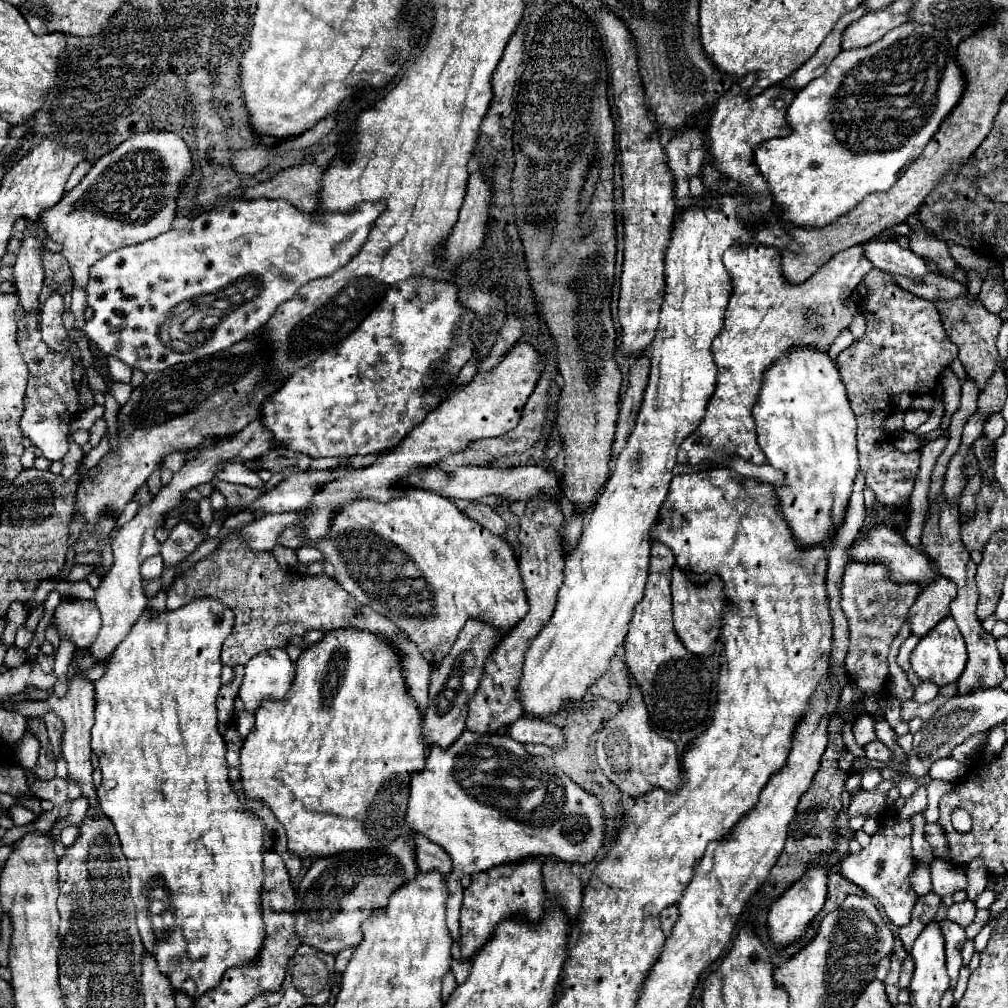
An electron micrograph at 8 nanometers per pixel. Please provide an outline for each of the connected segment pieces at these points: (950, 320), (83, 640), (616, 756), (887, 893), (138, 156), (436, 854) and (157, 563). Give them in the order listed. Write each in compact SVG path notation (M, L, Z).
M962 293L952 301L934 299L934 303L942 315L942 323L944 323L948 339L954 345L958 345L958 359L962 361L962 365L966 369L966 377L970 381L974 381L974 385L982 393L986 389L990 377L994 375L994 371L1000 367L1000 355L996 349L996 337L998 337L998 331L1002 325L1000 315L986 311L986 307L978 301L978 297L970 297L968 293Z
M64 599L52 617L54 627L62 639L68 639L76 649L90 649L100 631L100 611L94 601Z
M632 685L628 703L620 709L616 717L612 717L604 729L598 733L596 757L602 773L618 787L618 791L630 799L638 799L652 789L664 789L668 793L676 793L682 785L682 769L680 755L676 745L670 739L660 737L648 719L646 705L642 701L640 687Z
M894 817L894 827L882 823L880 831L872 837L872 841L866 849L862 849L858 855L850 855L842 861L842 875L846 879L850 879L852 883L856 883L866 895L874 897L884 907L888 919L896 927L908 925L908 913L912 911L912 905L918 899L908 883L908 873L914 869L910 833L912 833L912 823L898 821Z
M140 133L128 141L124 141L120 147L116 147L112 153L104 155L102 159L92 165L88 175L70 191L66 193L60 203L56 203L52 209L42 213L42 219L46 221L46 233L50 239L58 241L64 249L62 255L66 257L72 277L74 277L74 291L72 291L72 307L70 311L76 317L74 328L82 330L86 320L84 312L86 309L86 283L92 263L96 259L108 255L114 249L126 247L126 245L138 245L148 241L150 237L158 237L164 231L172 229L174 211L176 211L176 197L180 191L182 181L192 173L192 153L188 151L186 143L176 133Z
M414 833L412 841L416 841L416 861L418 861L418 869L422 873L438 871L442 877L448 877L452 873L452 869L454 869L452 859L440 845L428 841L420 833Z
M160 555L148 557L148 561L144 561L144 565L142 565L142 579L160 577L160 569L162 569L162 557Z

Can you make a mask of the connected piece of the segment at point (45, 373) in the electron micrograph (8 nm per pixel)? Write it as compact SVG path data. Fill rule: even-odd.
M18 305L16 309L16 325L18 325L18 345L24 355L24 361L30 369L28 387L26 387L26 399L24 399L24 413L20 417L20 431L24 437L32 439L36 447L42 449L44 457L50 461L60 461L68 453L68 431L70 423L74 419L74 409L78 409L78 391L74 387L72 379L72 355L66 353L54 353L40 335L40 327L32 333L26 329L24 321L24 309Z

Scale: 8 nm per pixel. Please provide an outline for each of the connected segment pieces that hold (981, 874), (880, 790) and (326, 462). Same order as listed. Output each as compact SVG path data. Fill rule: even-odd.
M974 859L966 867L966 877L968 877L968 887L966 887L968 899L972 903L976 903L976 897L986 889L986 883L988 883L988 871L984 867L984 861L982 859Z
M882 781L876 789L872 791L860 791L852 797L852 803L848 807L848 817L856 817L856 815L868 815L868 817L876 817L880 815L880 811L884 809L886 803L886 795L892 787L896 787L898 781Z
M332 457L332 458L316 458L313 459L309 470L326 470L330 468L337 467L339 465L339 458Z

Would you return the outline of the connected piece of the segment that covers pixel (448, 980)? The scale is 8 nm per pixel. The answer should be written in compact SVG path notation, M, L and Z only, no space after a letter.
M452 969L444 975L444 979L442 979L442 1001L446 1003L448 1001L448 997L450 997L450 993L454 991L454 987L456 987L456 981L454 981L454 973L452 973Z

